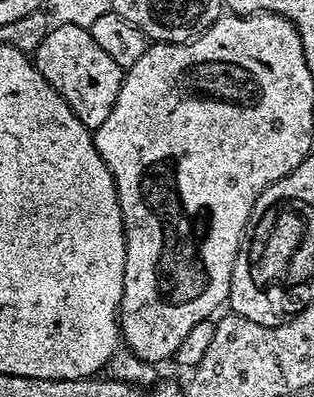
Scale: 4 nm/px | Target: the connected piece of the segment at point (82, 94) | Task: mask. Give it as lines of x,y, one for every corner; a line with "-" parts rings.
62,22
54,25
49,35
39,44
35,55
37,71
59,92
62,100
75,112
77,119
88,130
95,132
111,116
111,108
115,108
115,100
119,96
119,88
123,71
99,44
95,44
84,26

